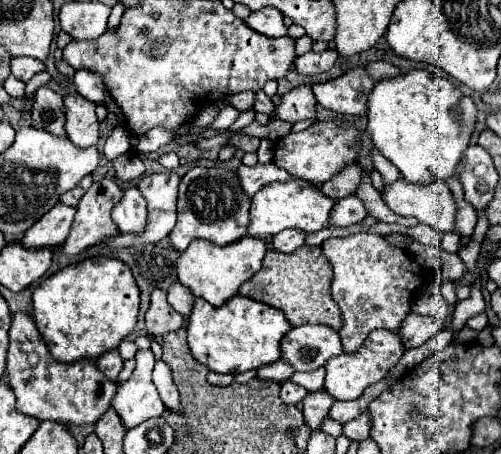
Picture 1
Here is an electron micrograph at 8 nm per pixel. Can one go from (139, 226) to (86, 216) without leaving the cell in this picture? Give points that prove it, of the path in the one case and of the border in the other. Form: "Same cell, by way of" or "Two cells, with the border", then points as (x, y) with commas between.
Two cells, with the border (120, 232), (117, 224), (113, 221), (112, 210), (123, 198), (125, 187)

